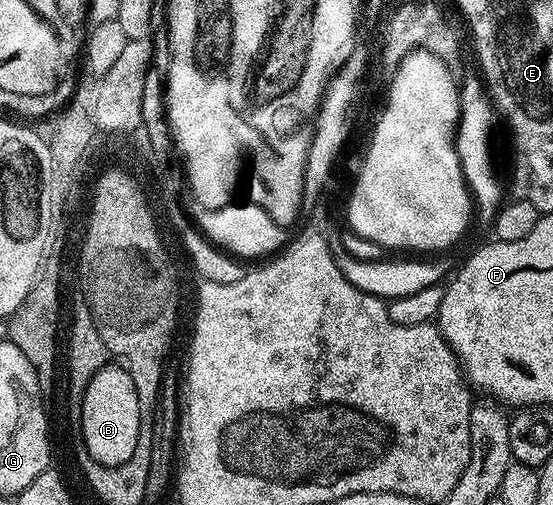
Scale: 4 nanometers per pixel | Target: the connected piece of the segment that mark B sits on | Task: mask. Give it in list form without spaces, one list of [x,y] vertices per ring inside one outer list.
[[[117,364],[103,366],[89,380],[83,393],[83,407],[79,427],[83,433],[83,442],[89,455],[97,464],[103,466],[120,466],[133,456],[139,439],[139,425],[145,416],[137,400],[137,388],[133,388],[133,380],[125,368]]]

